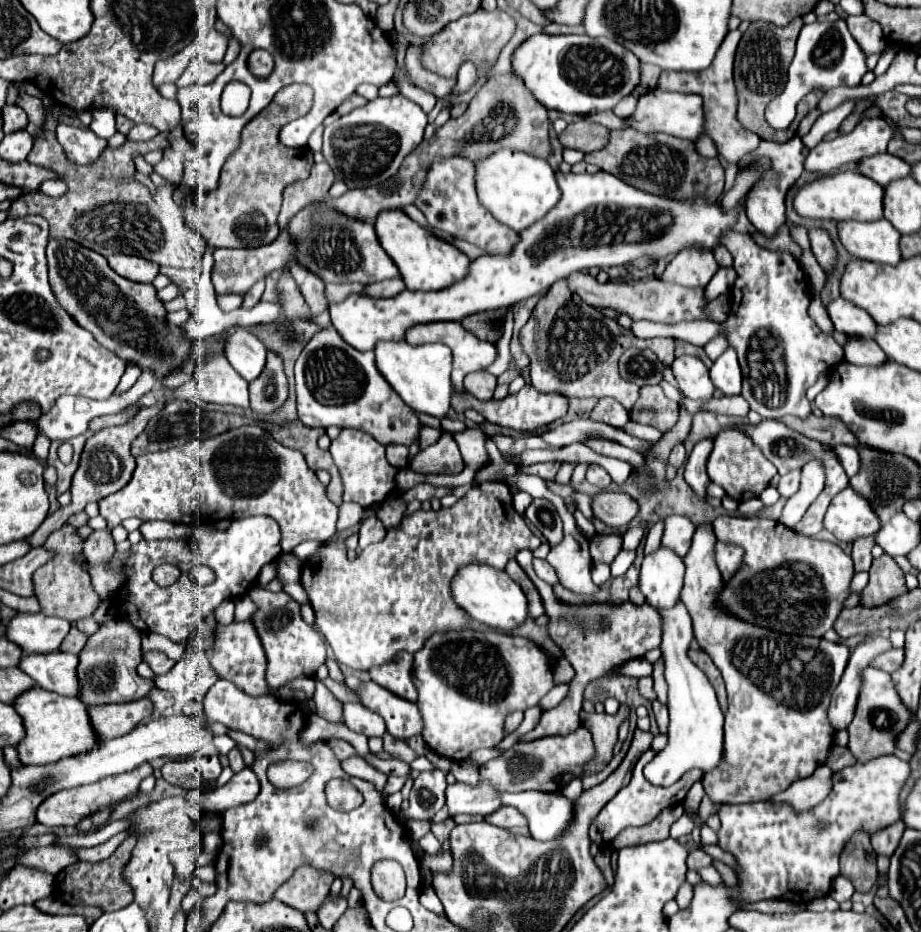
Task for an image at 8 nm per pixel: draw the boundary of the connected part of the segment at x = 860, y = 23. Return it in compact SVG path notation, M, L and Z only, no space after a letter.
M856 15L856 17L846 17L848 29L852 37L858 41L858 45L864 49L864 53L880 53L886 45L886 39L882 37L882 27L872 21L868 15Z

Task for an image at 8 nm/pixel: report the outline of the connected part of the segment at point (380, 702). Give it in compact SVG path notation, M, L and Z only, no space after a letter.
M374 681L364 683L358 691L360 701L364 707L378 713L388 727L388 733L398 739L408 739L414 735L422 735L422 715L416 703L410 703L384 687L376 685Z

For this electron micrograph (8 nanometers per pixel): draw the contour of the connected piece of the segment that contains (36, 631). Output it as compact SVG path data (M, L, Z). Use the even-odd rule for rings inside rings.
M20 613L10 621L6 637L22 647L26 653L54 653L60 649L68 631L70 623L66 619L48 617L44 613Z

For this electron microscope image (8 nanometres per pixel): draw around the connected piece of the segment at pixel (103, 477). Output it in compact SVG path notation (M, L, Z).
M162 405L158 407L152 407L152 409L142 409L138 411L128 423L124 423L122 427L106 427L106 429L100 429L96 435L92 435L88 441L86 441L86 447L84 447L84 453L82 453L82 459L80 459L80 467L78 471L74 473L74 479L72 479L72 487L70 487L70 493L72 493L72 503L68 507L60 507L54 515L48 515L46 521L40 525L40 529L34 531L34 535L30 535L26 541L30 547L42 547L46 537L58 529L62 523L66 523L66 519L74 513L80 513L84 511L84 507L92 501L100 501L116 491L122 489L122 485L126 485L130 479L132 479L132 473L134 473L134 457L130 455L130 443L132 439L142 433L142 429L146 427L148 419L158 413L162 409Z

